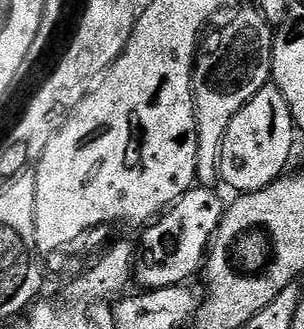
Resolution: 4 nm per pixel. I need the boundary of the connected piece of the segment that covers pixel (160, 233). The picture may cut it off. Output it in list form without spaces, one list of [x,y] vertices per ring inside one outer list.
[[[194,186],[192,191],[188,191],[164,212],[165,223],[148,228],[150,231],[145,239],[145,260],[142,263],[140,260],[135,267],[135,279],[142,283],[142,288],[154,291],[164,287],[180,287],[188,284],[189,278],[196,271],[198,274],[204,268],[205,256],[209,254],[217,237],[227,206],[226,200],[221,200],[217,193],[212,187]]]

